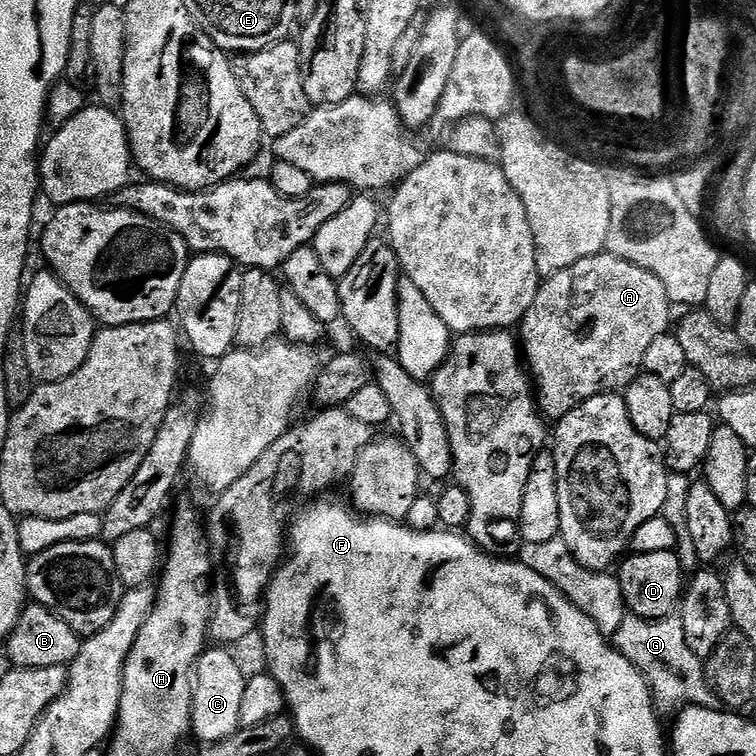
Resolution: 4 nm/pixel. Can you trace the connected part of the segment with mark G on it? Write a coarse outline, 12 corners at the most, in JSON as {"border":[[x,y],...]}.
{"border":[[628,614],[614,647],[661,717],[714,708],[679,615]]}

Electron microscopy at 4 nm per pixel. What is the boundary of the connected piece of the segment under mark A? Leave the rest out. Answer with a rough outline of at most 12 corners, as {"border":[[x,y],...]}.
{"border":[[582,258],[518,325],[555,422],[641,375],[674,305],[650,270]]}

